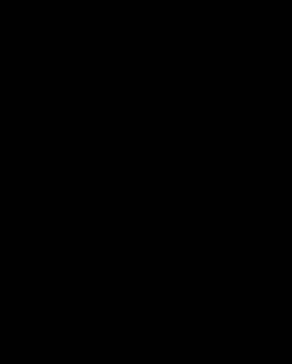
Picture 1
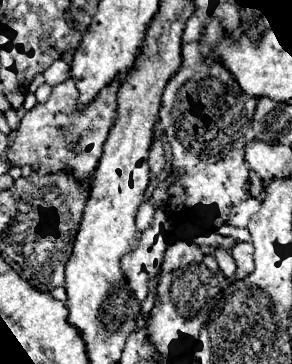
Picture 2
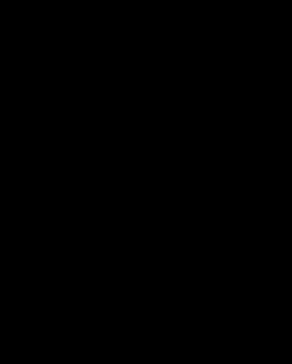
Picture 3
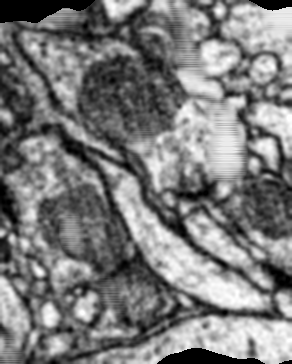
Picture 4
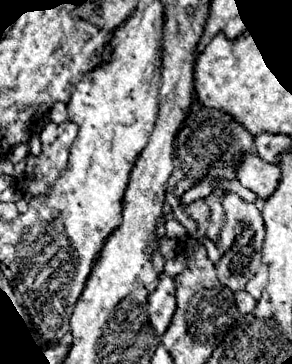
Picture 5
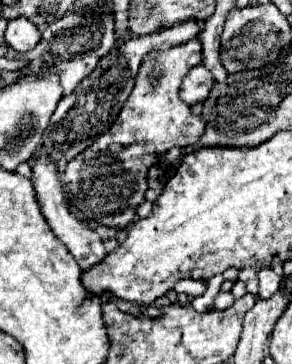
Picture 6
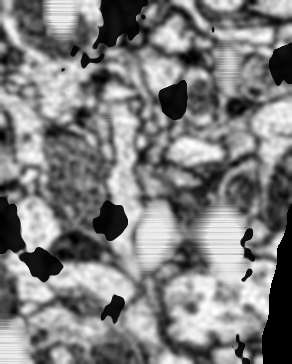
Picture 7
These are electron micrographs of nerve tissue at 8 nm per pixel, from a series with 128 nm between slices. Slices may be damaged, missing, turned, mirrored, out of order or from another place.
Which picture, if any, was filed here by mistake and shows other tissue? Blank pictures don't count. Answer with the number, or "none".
7

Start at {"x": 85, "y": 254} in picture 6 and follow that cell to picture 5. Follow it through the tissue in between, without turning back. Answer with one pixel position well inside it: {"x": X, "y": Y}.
{"x": 261, "y": 178}

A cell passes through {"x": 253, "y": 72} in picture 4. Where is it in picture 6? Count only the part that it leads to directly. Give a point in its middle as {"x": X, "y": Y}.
{"x": 22, "y": 36}

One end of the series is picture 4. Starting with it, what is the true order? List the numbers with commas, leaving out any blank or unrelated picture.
4, 2, 5, 6

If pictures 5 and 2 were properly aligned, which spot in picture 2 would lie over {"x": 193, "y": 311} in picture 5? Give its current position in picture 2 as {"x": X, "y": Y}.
{"x": 185, "y": 281}

